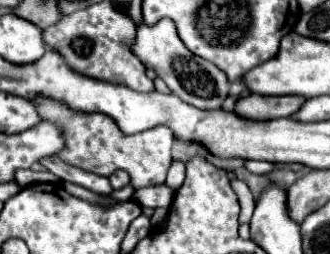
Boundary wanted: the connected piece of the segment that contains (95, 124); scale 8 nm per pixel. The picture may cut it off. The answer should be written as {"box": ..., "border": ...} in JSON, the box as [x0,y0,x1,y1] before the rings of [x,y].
{"box":[32,97,174,189],"border":[[[36,97],[32,101],[36,111],[42,115],[42,121],[48,123],[58,123],[62,127],[62,137],[64,137],[64,147],[62,151],[56,153],[58,159],[64,163],[70,163],[74,167],[80,167],[90,173],[98,173],[104,177],[110,177],[116,169],[124,169],[130,175],[130,183],[140,189],[148,187],[154,183],[164,183],[168,167],[172,163],[170,147],[174,133],[170,127],[154,127],[150,131],[142,131],[138,135],[126,135],[120,131],[120,127],[110,119],[108,115],[102,113],[82,113],[74,111],[72,107],[66,107],[62,101],[54,101],[48,97]]]}

